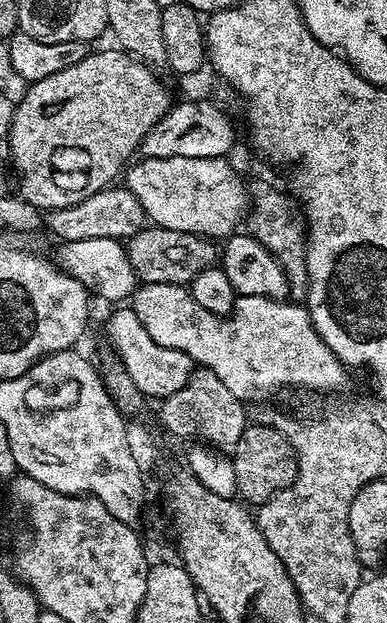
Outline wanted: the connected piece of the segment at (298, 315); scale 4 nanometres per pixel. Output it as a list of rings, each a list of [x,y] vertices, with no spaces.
[[[140,283],[130,296],[130,307],[146,327],[150,337],[158,345],[168,349],[182,350],[192,358],[193,364],[212,370],[219,380],[243,401],[260,399],[279,387],[305,387],[308,393],[336,393],[344,383],[346,368],[340,358],[324,344],[308,316],[307,306],[300,307],[293,301],[250,297],[241,295],[232,306],[230,317],[221,317],[202,309],[187,286],[166,285],[165,283]]]

